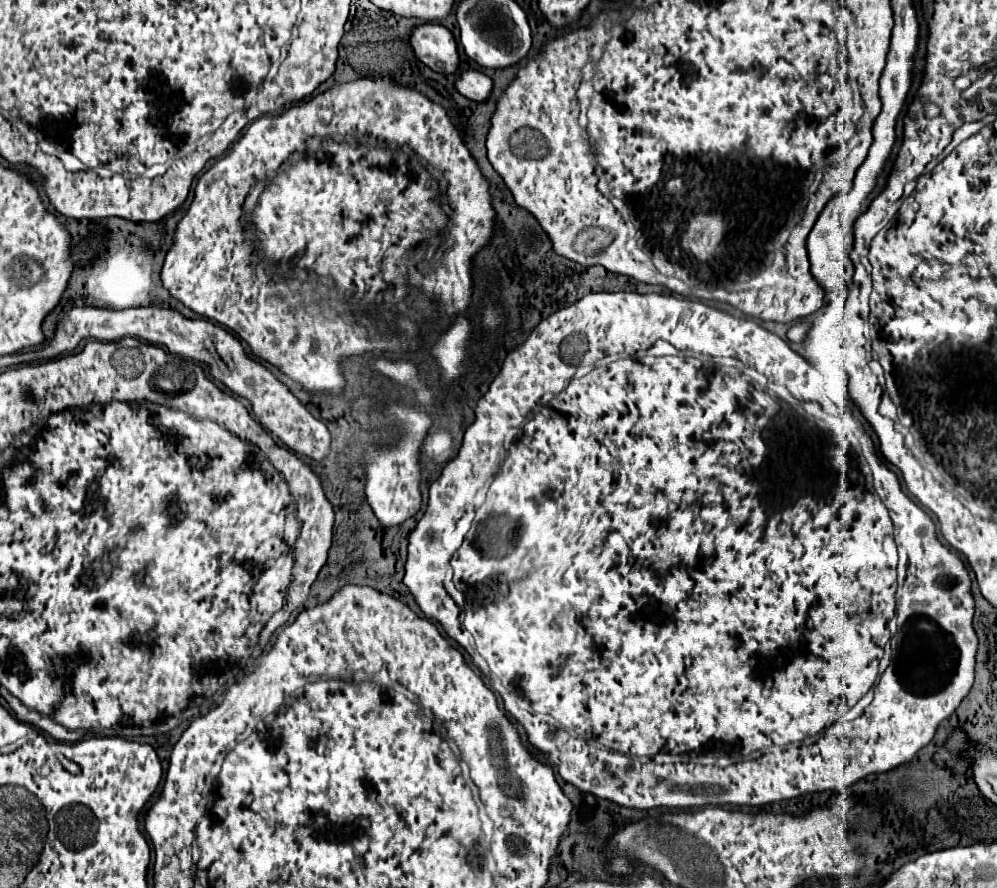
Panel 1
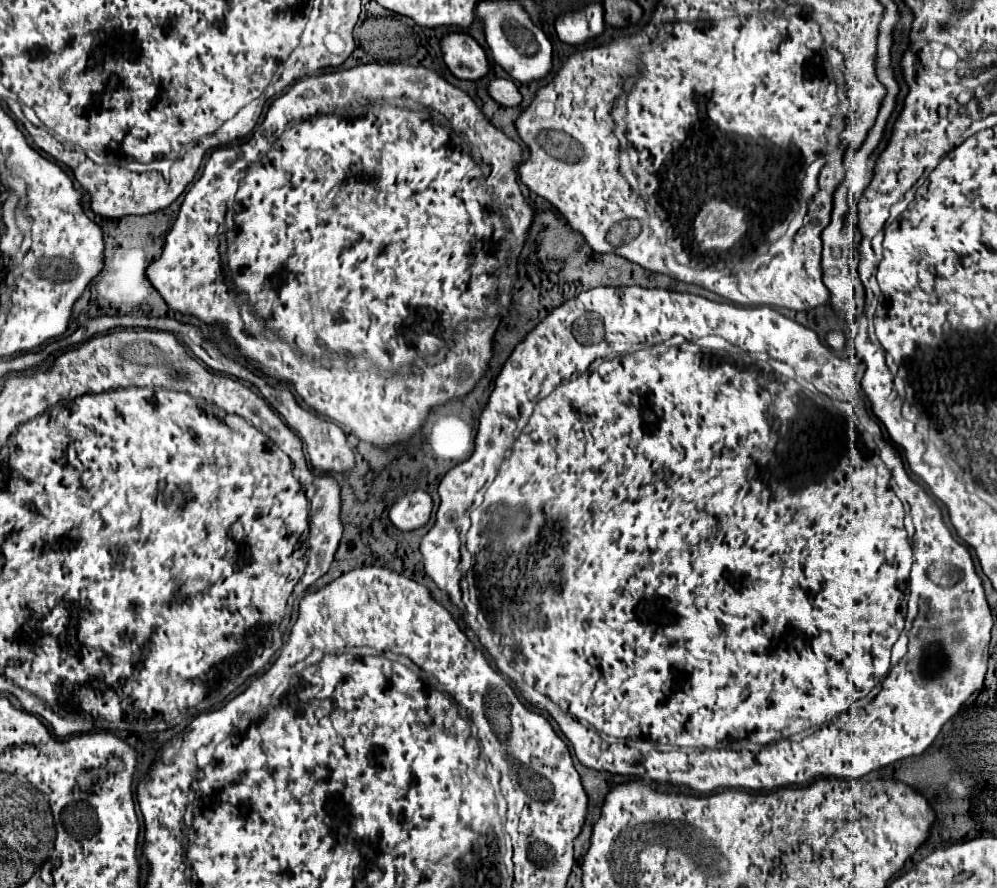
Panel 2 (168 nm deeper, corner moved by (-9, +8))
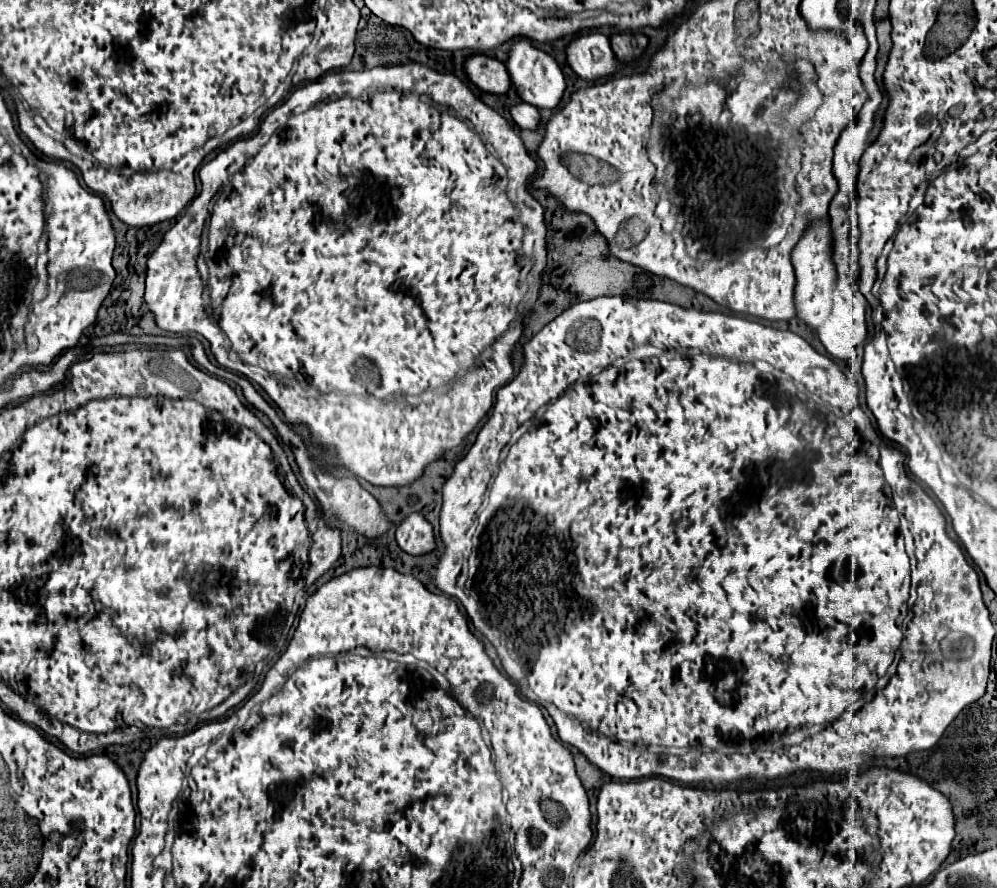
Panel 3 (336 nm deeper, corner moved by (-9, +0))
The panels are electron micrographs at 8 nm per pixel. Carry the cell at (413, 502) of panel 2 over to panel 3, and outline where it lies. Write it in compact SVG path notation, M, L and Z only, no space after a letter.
M411 513L399 527L397 527L397 543L409 555L427 555L435 551L435 535L429 521L419 515Z

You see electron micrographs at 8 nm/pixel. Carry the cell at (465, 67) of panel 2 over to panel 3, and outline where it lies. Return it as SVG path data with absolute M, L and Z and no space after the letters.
M473 55L465 61L465 71L469 79L483 91L503 95L511 89L511 79L507 75L505 63L485 57L485 55Z

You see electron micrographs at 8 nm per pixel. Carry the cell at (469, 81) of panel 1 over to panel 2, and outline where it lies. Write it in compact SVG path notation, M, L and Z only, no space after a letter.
M495 77L489 81L489 87L487 87L489 95L499 101L499 103L505 103L507 107L515 107L521 103L521 95L517 91L517 85L511 81L511 79L501 79L501 77Z

